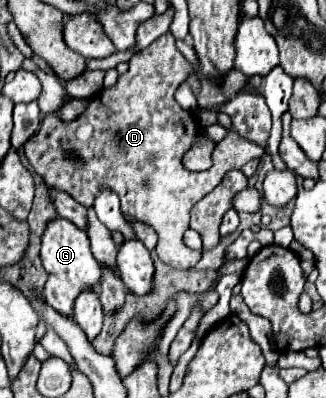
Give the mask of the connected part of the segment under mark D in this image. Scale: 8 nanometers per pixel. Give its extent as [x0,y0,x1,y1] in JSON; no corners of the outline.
[24,32,264,268]

